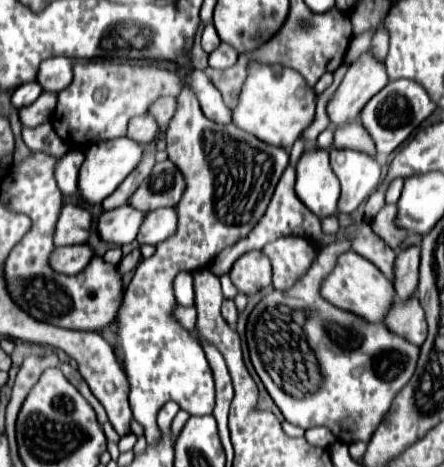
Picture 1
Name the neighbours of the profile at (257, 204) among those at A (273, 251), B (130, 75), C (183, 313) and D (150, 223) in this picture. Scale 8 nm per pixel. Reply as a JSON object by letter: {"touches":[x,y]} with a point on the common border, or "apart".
{"A":"apart","B":{"touches":[200,106]},"C":{"touches":[179,321]},"D":{"touches":[176,228]}}

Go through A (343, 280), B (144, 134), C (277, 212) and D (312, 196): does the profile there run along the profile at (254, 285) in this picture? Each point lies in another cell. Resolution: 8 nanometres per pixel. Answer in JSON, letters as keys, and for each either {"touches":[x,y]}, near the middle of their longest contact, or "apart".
{"A":"apart","B":"apart","C":{"touches":[241,255]},"D":"apart"}

